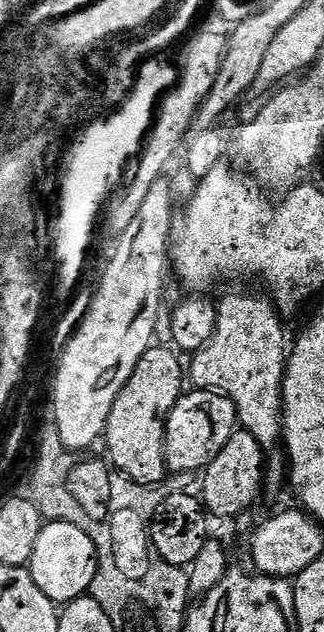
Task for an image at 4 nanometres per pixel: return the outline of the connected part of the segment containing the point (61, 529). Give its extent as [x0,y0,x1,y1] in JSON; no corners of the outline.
[28,520,98,606]

